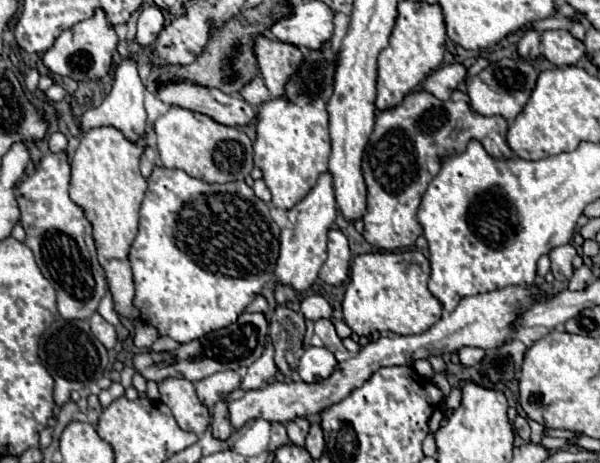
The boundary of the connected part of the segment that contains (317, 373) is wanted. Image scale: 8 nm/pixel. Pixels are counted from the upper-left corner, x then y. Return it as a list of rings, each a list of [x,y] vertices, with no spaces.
[[[310,346],[300,356],[296,370],[304,382],[314,382],[314,380],[324,380],[326,376],[330,376],[330,372],[336,368],[336,364],[338,362],[330,350]]]

